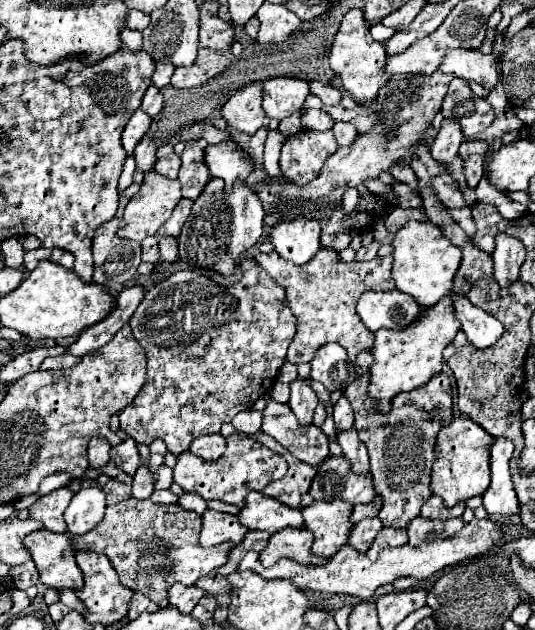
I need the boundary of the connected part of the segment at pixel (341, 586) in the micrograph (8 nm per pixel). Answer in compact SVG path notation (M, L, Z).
M480 519L480 521L470 521L464 525L456 535L452 537L440 537L440 533L432 533L424 543L412 547L410 543L400 545L400 547L384 547L378 553L378 559L371 561L366 557L366 553L354 549L352 545L344 545L334 557L328 559L326 565L300 565L294 559L280 559L274 567L264 569L260 565L258 553L248 551L248 555L242 559L238 571L254 571L260 577L266 579L288 579L292 585L296 585L302 591L320 591L320 593L346 593L354 595L360 599L372 597L376 587L392 583L396 577L414 577L414 579L426 579L438 571L442 571L448 565L456 565L468 557L476 557L482 553L488 553L492 547L500 545L502 539L502 529L498 523L490 519Z

